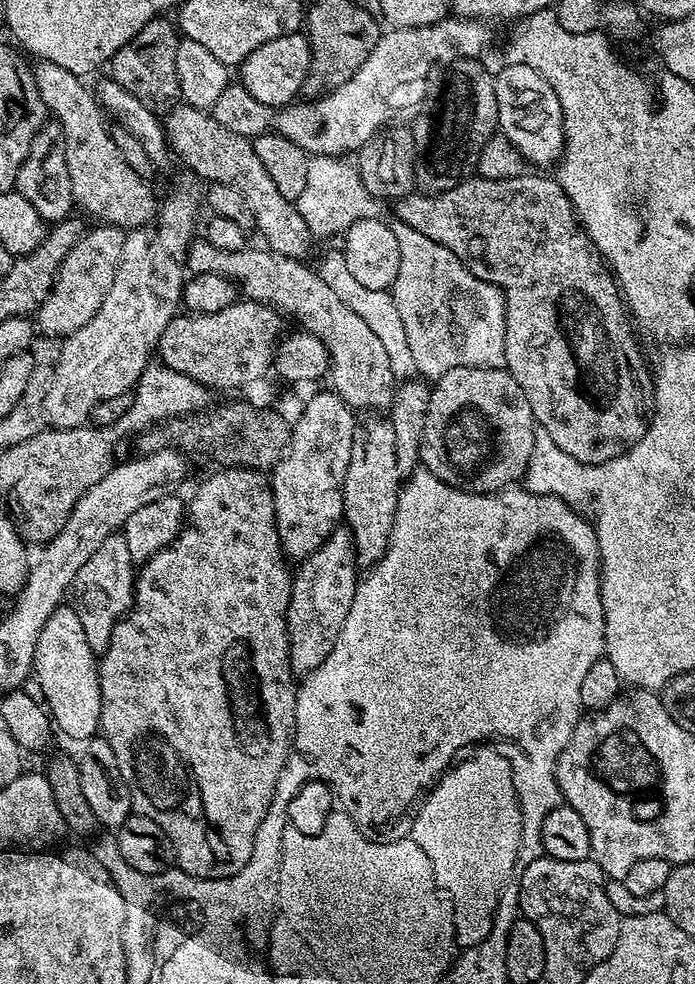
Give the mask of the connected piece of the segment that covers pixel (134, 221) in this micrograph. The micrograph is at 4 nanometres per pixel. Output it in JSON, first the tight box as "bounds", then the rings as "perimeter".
{"bounds":[32,60,158,230],"perimeter":[[[36,60],[32,69],[36,80],[38,94],[42,98],[45,109],[54,115],[55,123],[60,125],[60,135],[64,137],[64,149],[66,150],[66,170],[70,170],[70,186],[72,187],[72,199],[75,207],[85,212],[85,217],[93,216],[93,221],[104,226],[131,230],[143,228],[155,217],[158,211],[158,196],[152,193],[152,188],[146,182],[145,177],[134,174],[118,146],[114,142],[106,113],[96,101],[95,91],[84,85],[85,81],[76,76],[70,70],[54,66],[49,60]]]}

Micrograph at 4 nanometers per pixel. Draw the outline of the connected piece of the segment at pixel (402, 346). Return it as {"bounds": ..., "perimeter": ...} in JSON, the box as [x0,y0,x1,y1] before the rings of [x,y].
{"bounds":[318,249,416,380],"perimeter":[[[343,249],[328,251],[321,264],[318,264],[318,271],[328,287],[338,295],[340,301],[348,306],[356,314],[366,321],[381,341],[387,357],[389,357],[390,367],[396,380],[411,379],[416,373],[414,366],[414,356],[411,353],[410,344],[406,339],[406,332],[403,329],[402,318],[399,317],[398,308],[396,307],[391,291],[384,289],[369,290],[362,282],[355,281],[354,274],[349,272],[346,264],[346,256]]]}

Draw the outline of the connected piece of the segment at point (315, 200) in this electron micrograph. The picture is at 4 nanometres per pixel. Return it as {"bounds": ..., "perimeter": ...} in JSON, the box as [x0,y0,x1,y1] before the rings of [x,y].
{"bounds":[296,156,385,237],"perimeter":[[[312,156],[306,170],[306,187],[296,201],[302,218],[313,237],[336,236],[348,231],[355,220],[379,220],[385,205],[369,194],[359,171],[339,156]]]}

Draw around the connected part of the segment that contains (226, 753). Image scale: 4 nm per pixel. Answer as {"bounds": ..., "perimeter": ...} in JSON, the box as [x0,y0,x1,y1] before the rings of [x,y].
{"bounds":[98,467,297,880],"perimeter":[[[221,467],[218,472],[214,473],[200,489],[189,499],[186,504],[186,526],[180,529],[180,535],[177,536],[174,543],[162,549],[161,552],[155,552],[149,560],[143,561],[139,565],[136,573],[136,598],[132,602],[132,608],[126,616],[123,616],[114,626],[112,631],[112,640],[108,644],[108,648],[98,660],[100,670],[100,726],[99,731],[102,738],[106,742],[110,742],[110,746],[114,749],[114,758],[118,761],[118,770],[122,770],[122,778],[126,778],[126,786],[130,790],[130,798],[132,799],[132,811],[137,816],[145,816],[150,818],[150,822],[158,822],[158,826],[162,826],[162,830],[166,830],[166,838],[170,838],[172,849],[176,855],[174,864],[179,871],[190,874],[199,880],[225,880],[228,876],[238,874],[238,870],[242,870],[242,866],[246,866],[250,862],[250,854],[254,850],[254,842],[258,834],[258,826],[262,822],[262,818],[266,818],[266,810],[272,804],[272,795],[276,789],[278,782],[278,774],[282,770],[282,766],[286,762],[288,753],[292,751],[292,738],[296,727],[296,690],[297,681],[294,679],[294,673],[290,666],[290,658],[288,657],[288,603],[290,602],[290,594],[292,593],[293,573],[288,572],[290,567],[289,561],[284,555],[280,539],[278,538],[278,526],[276,525],[276,515],[274,514],[274,502],[272,501],[272,485],[269,477],[263,471],[256,471],[252,468],[241,467]]]}

